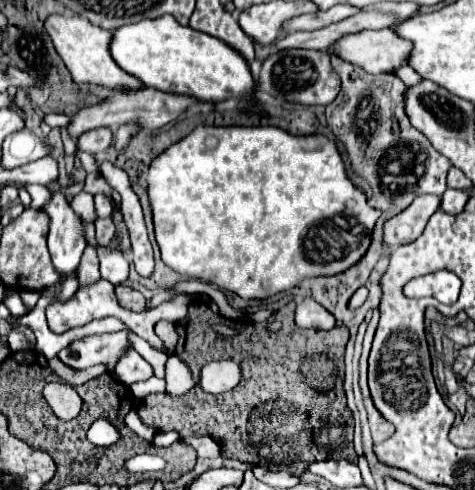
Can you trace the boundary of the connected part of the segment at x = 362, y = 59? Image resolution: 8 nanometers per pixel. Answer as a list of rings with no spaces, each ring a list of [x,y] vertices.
[[[384,28],[344,34],[328,48],[328,54],[336,54],[344,62],[360,66],[370,74],[384,74],[402,66],[410,50],[412,42]]]

